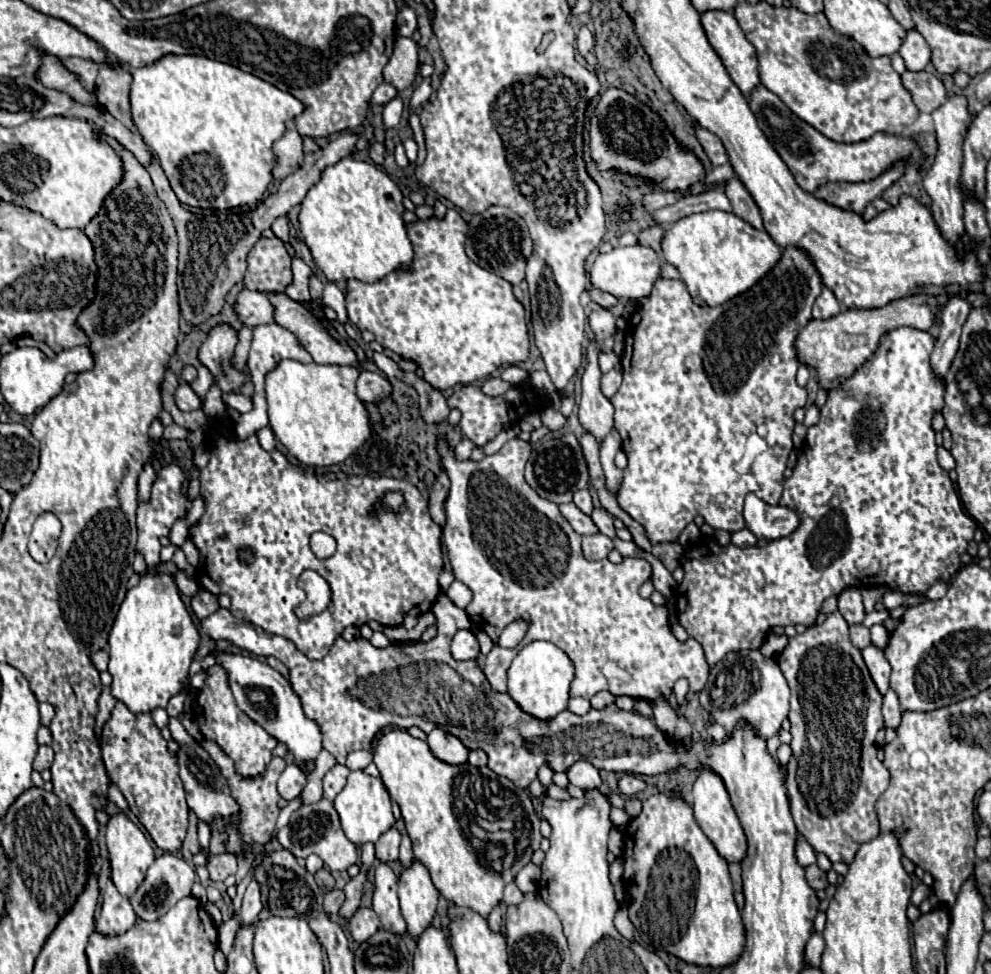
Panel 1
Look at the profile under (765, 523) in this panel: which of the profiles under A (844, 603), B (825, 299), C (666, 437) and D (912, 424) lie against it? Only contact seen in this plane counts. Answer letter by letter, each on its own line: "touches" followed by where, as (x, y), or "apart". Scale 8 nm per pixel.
A: apart
B: apart
C: touches (759, 498)
D: touches (796, 528)

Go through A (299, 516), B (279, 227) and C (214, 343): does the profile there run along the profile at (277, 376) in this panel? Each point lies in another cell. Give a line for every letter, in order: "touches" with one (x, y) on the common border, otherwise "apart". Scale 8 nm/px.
A: touches (307, 466)
B: apart
C: apart

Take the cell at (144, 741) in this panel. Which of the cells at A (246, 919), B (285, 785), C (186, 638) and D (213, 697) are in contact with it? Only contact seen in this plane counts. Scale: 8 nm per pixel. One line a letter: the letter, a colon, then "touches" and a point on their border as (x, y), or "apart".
A: apart
B: apart
C: touches (132, 710)
D: apart

